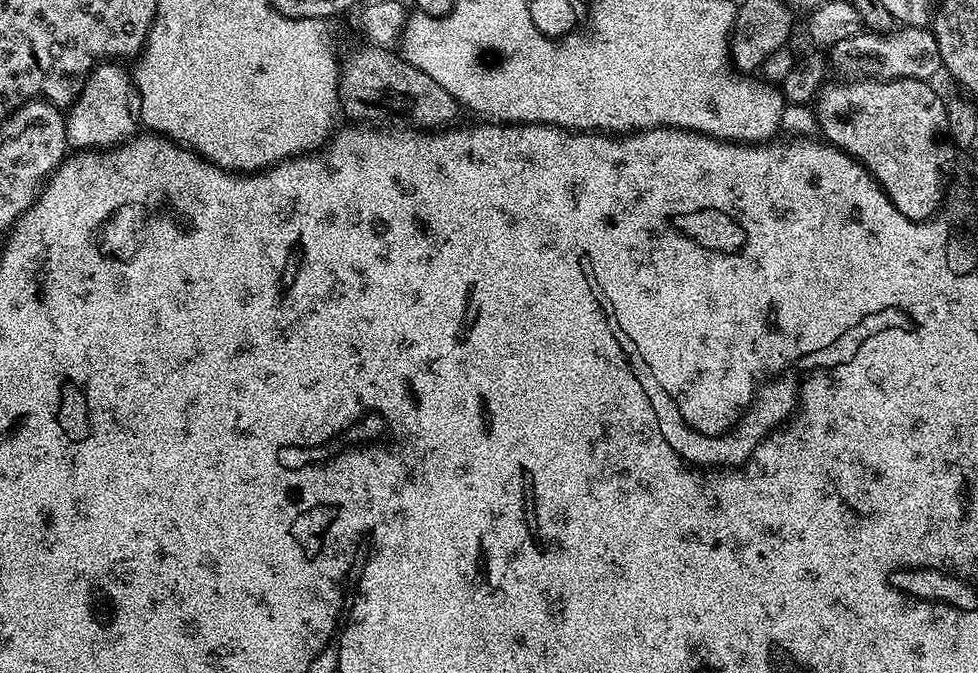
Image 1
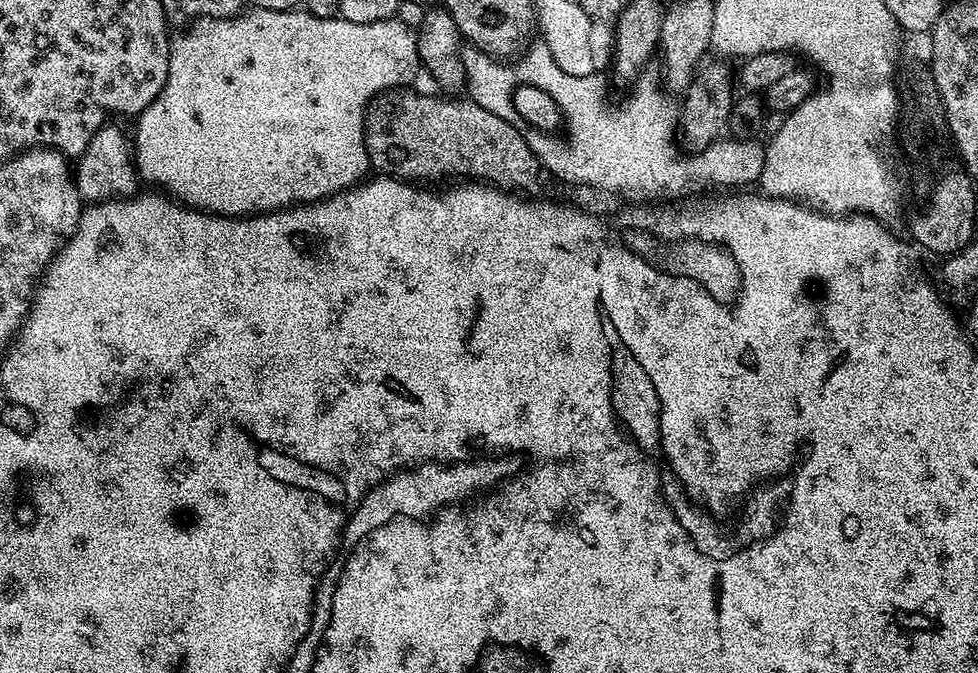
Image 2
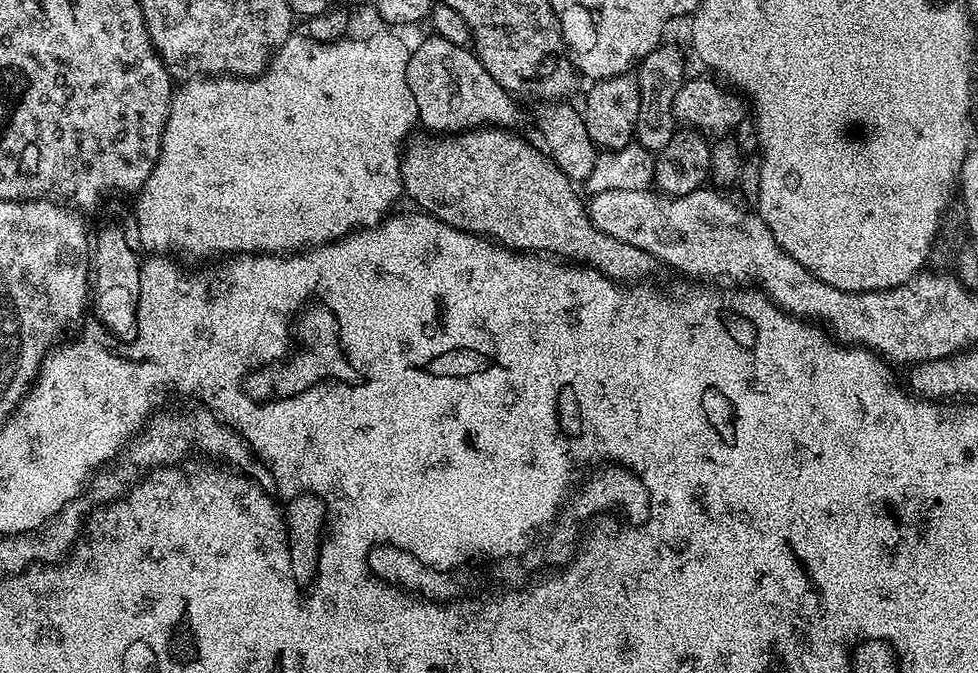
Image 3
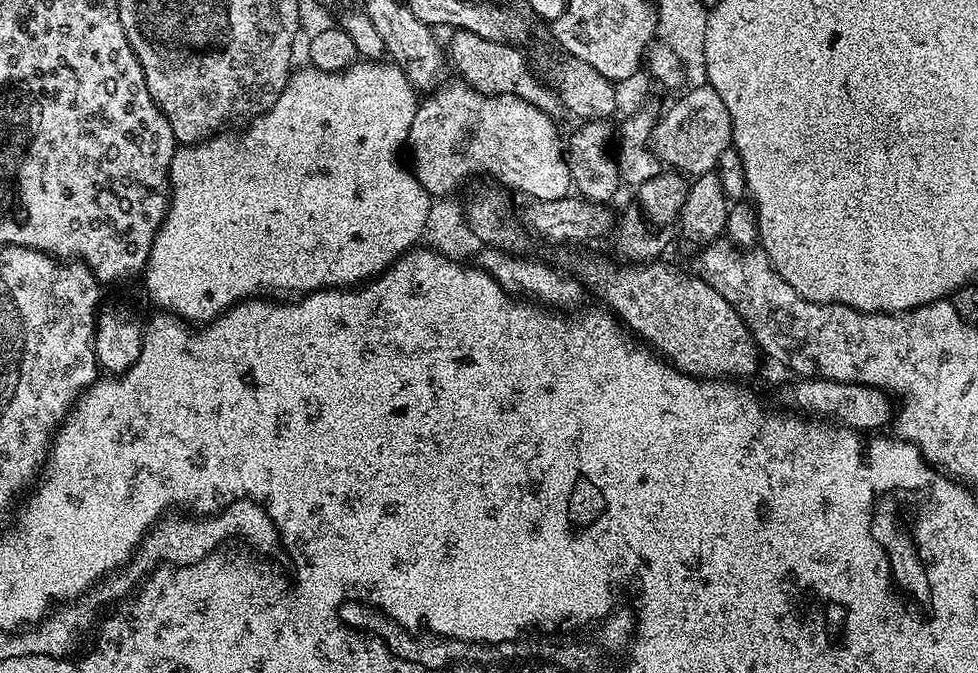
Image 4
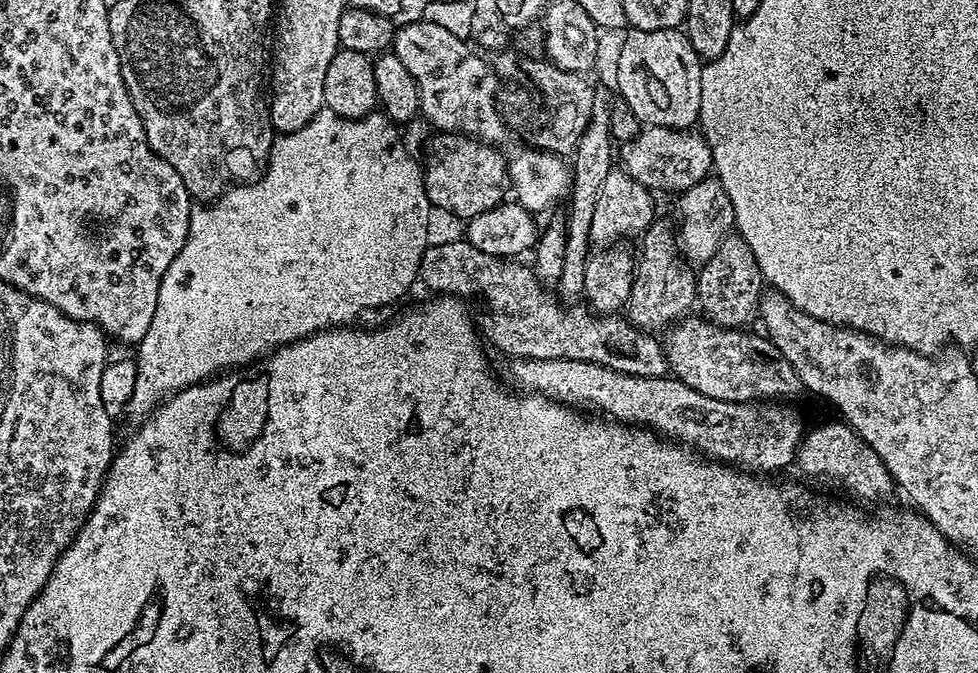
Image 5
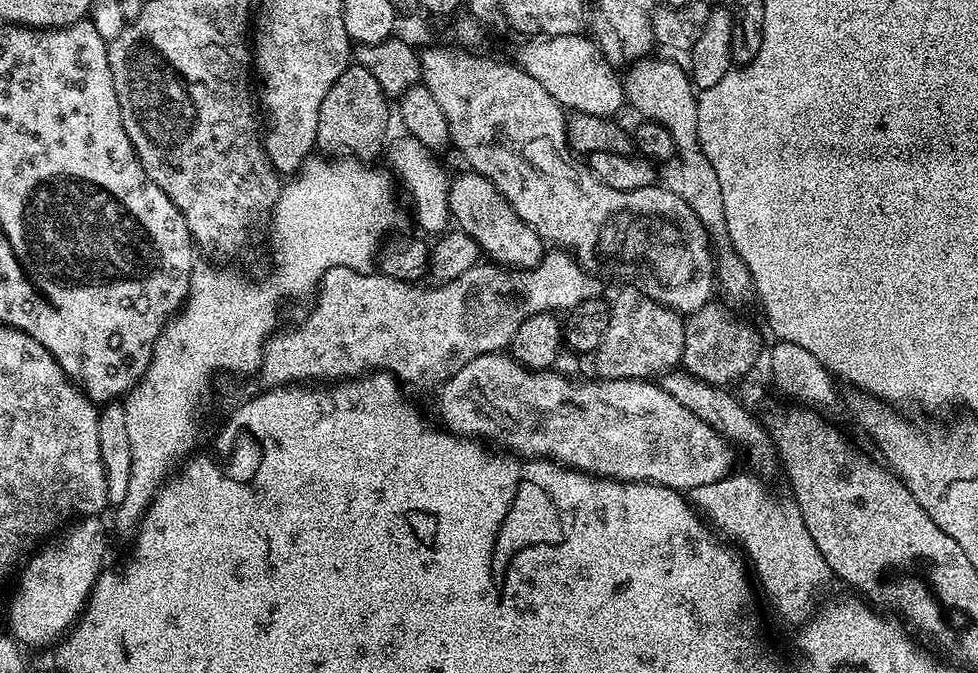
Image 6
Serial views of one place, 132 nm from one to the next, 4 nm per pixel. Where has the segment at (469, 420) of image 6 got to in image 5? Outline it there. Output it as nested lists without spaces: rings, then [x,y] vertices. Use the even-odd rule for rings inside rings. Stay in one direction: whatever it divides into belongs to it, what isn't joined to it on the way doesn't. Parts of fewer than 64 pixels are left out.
[[[516,358],[511,361],[512,376],[521,384],[521,389],[527,390],[532,394],[539,394],[548,397],[549,400],[557,400],[560,404],[567,404],[577,410],[591,410],[596,414],[603,414],[605,417],[611,418],[617,422],[623,422],[629,426],[647,426],[651,431],[659,434],[661,437],[667,438],[673,442],[679,442],[689,449],[695,450],[697,453],[703,454],[707,459],[721,464],[730,464],[741,470],[751,470],[756,474],[776,474],[779,468],[784,468],[789,463],[793,463],[796,450],[800,447],[800,442],[804,438],[806,431],[806,423],[798,413],[792,409],[793,405],[788,402],[753,402],[751,404],[743,404],[742,402],[722,402],[722,398],[706,398],[706,394],[698,394],[698,390],[694,390],[690,386],[686,386],[678,379],[671,375],[667,376],[631,376],[630,374],[622,374],[610,370],[606,366],[598,366],[590,362],[582,362],[581,360],[530,360],[527,358]]]

